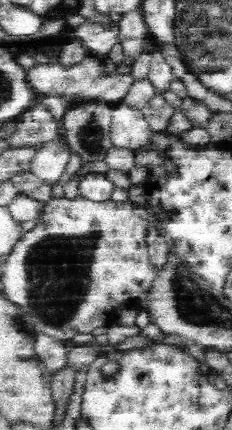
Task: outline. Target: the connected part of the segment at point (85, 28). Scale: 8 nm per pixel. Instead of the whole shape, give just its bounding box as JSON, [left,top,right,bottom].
[74,19,121,57]

